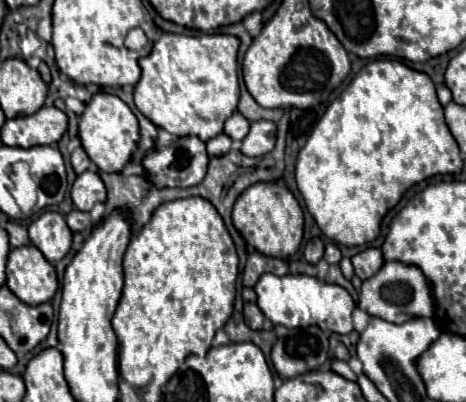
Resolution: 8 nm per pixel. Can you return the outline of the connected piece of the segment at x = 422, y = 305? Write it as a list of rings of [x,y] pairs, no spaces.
[[[384,262],[384,266],[368,280],[362,282],[358,308],[368,312],[370,316],[378,316],[392,324],[402,324],[410,318],[432,316],[434,300],[430,294],[430,284],[422,276],[422,272],[414,266],[406,266],[400,262]]]

